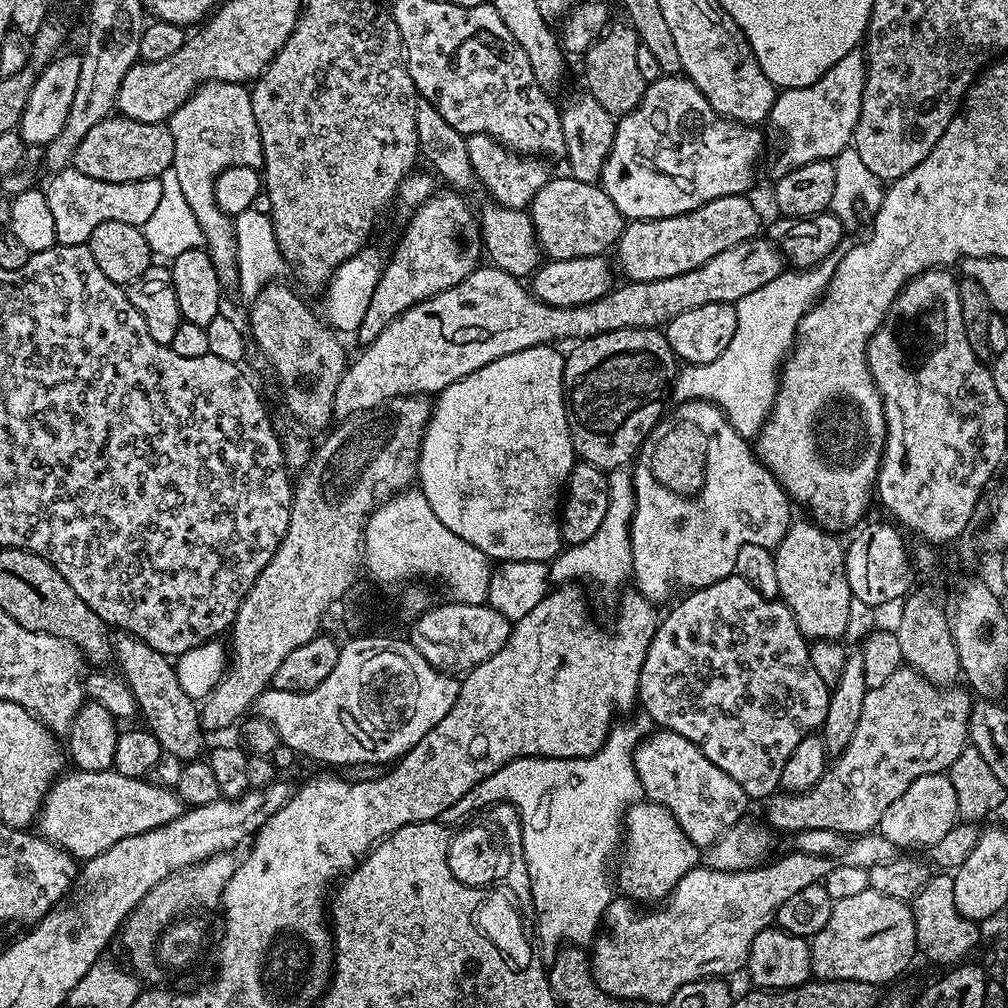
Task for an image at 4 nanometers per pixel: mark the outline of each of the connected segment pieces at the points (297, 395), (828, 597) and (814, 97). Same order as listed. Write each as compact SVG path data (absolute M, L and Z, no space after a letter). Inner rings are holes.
M267 291L259 292L250 302L249 308L252 309L248 312L247 327L251 339L254 344L256 339L261 354L268 359L280 383L280 396L289 414L304 428L327 429L328 420L333 419L334 390L338 390L338 382L346 367L341 337L317 313L316 317L294 293L268 295Z
M797 519L774 549L779 599L794 614L798 630L809 641L840 640L848 628L854 599L844 569L845 545L811 519Z
M857 50L834 62L818 82L801 88L786 88L777 95L770 117L770 125L776 131L776 149L773 152L771 149L766 156L773 181L780 180L798 166L819 160L833 161L840 151L851 145L862 108L865 80L864 54Z

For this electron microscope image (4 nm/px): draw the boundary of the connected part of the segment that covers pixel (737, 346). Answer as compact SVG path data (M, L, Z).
M833 254L812 268L786 270L774 278L774 282L766 282L766 286L746 294L746 298L735 305L738 327L734 330L734 338L730 338L730 346L726 346L714 362L681 367L674 381L675 399L680 402L709 400L724 412L730 426L734 426L744 440L751 441L759 436L776 403L780 370L792 351L798 322L824 295L839 261L840 256Z

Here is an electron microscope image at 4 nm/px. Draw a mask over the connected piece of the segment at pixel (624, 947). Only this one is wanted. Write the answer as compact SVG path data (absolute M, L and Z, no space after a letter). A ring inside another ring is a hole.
M793 850L785 854L781 860L776 860L773 864L763 866L755 866L744 869L743 871L724 871L721 868L713 866L700 866L693 871L686 872L676 884L675 891L667 897L665 908L660 908L657 912L635 912L632 909L633 901L628 898L613 898L608 904L607 910L604 912L602 927L596 933L596 939L590 948L590 959L592 961L592 976L596 980L602 991L611 996L617 996L620 1000L630 1000L639 1002L645 1000L648 1004L656 1004L663 1006L667 1000L671 998L682 986L686 986L695 980L703 980L705 978L728 978L731 972L736 972L745 967L748 963L748 951L754 942L754 938L764 928L769 927L773 923L776 911L782 906L782 902L786 902L790 898L794 898L794 894L798 894L798 890L803 890L805 886L821 883L827 878L834 867L834 860L831 856L815 856L814 854L806 854L799 850Z

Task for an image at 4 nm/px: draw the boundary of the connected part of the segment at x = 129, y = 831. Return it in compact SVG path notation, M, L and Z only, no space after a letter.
M115 770L70 772L57 778L44 796L38 832L50 843L65 848L77 861L83 862L110 850L110 846L122 842L122 838L134 838L134 834L146 834L146 830L166 826L181 814L182 801L175 791L151 784L151 779L127 777Z

